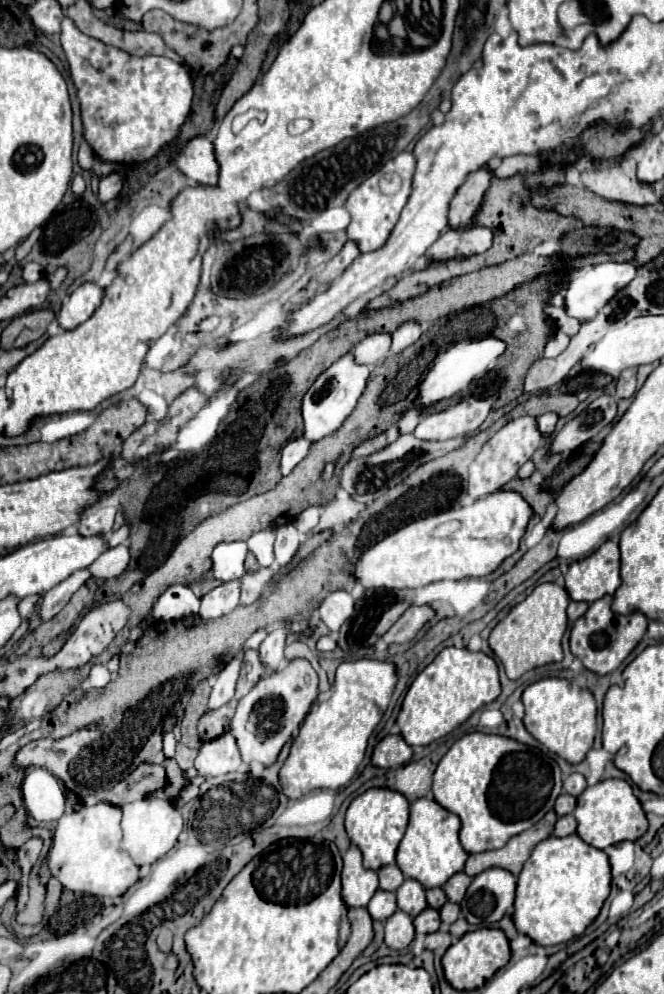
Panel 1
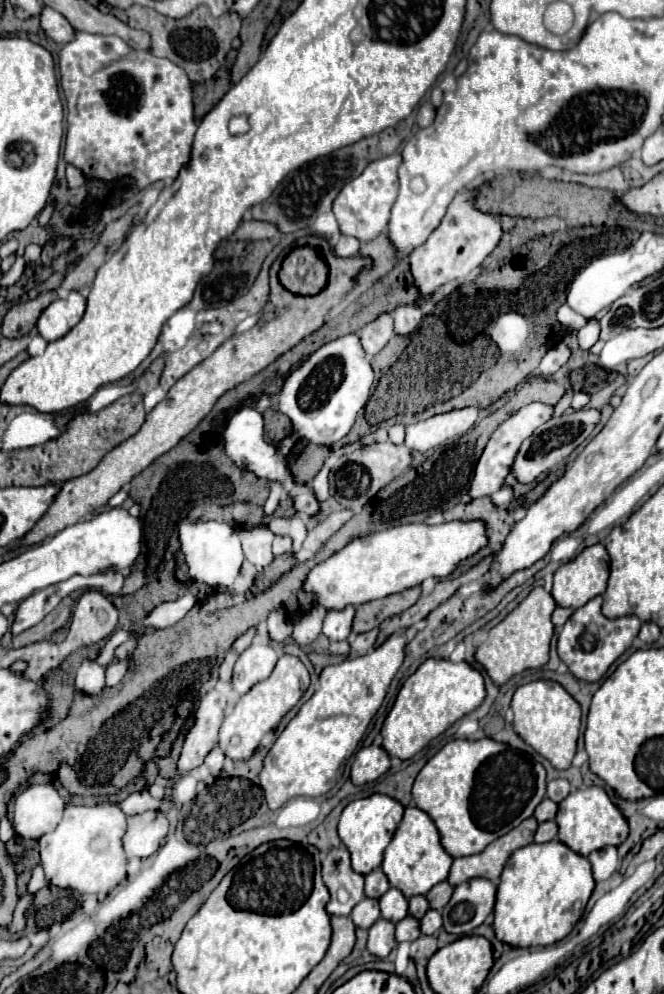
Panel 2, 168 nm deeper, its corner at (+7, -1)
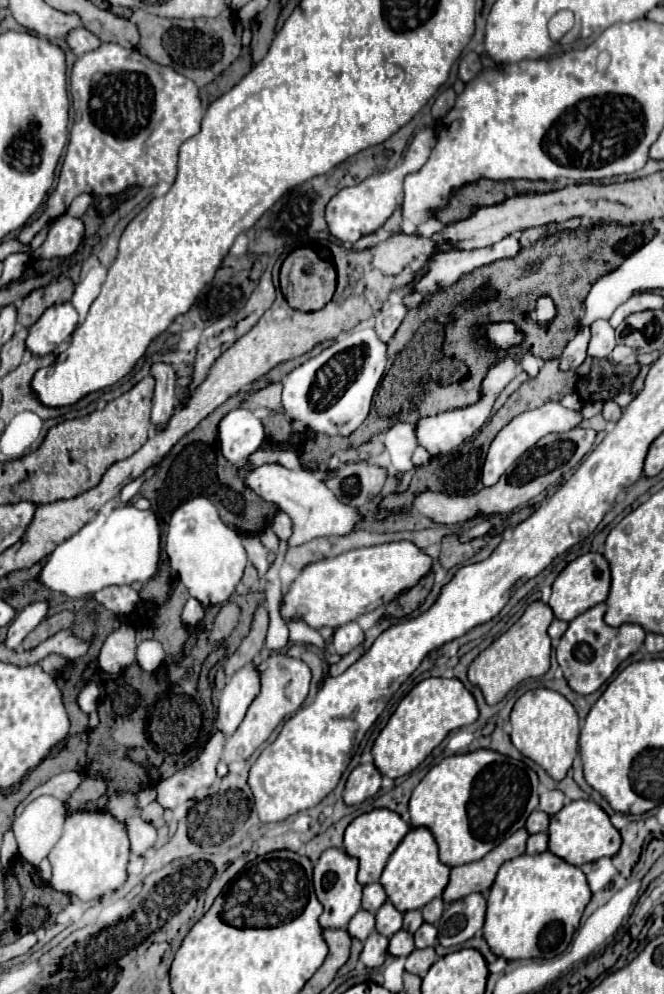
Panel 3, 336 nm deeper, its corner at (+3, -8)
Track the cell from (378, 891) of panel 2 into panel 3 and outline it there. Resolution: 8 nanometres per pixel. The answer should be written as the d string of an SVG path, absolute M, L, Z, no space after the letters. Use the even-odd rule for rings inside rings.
M369 883L363 887L363 901L361 901L361 909L375 913L383 903L387 901L387 895L381 887L381 883Z

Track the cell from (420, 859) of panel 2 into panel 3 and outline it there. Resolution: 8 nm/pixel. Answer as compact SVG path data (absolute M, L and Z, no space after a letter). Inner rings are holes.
M425 827L411 829L403 837L399 847L389 857L389 861L387 861L385 869L383 869L383 875L379 879L379 883L383 885L383 889L387 893L387 899L401 913L421 909L429 901L433 901L435 897L441 897L443 889L447 887L447 881L449 881L449 867L439 861L437 843L435 843L431 831L425 829Z

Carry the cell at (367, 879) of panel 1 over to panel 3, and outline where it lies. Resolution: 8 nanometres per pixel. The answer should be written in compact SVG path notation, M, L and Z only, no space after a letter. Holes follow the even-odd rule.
M327 849L327 851L323 851L323 855L319 857L319 861L317 861L315 869L313 869L313 889L315 889L315 895L317 895L319 903L323 905L319 925L323 929L345 929L349 919L361 909L361 885L357 883L357 859L349 857L343 849Z

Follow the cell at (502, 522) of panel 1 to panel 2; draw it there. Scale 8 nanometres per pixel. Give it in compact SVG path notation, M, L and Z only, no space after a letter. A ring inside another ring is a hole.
M451 520L437 526L389 526L371 536L353 540L343 550L317 564L309 572L303 588L313 592L317 602L325 608L345 608L347 604L359 606L413 586L421 586L425 578L447 578L461 560L477 554L487 544L487 524L483 520Z

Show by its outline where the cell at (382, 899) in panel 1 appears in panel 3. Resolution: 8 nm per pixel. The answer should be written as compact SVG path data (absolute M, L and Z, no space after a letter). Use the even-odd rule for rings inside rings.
M357 911L351 921L349 921L349 927L347 927L347 933L359 941L367 939L367 935L375 929L375 915L371 915L369 911Z

